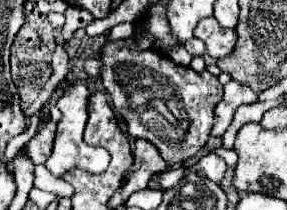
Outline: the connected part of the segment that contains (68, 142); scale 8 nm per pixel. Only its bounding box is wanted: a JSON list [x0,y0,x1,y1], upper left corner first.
[45,82,109,178]

